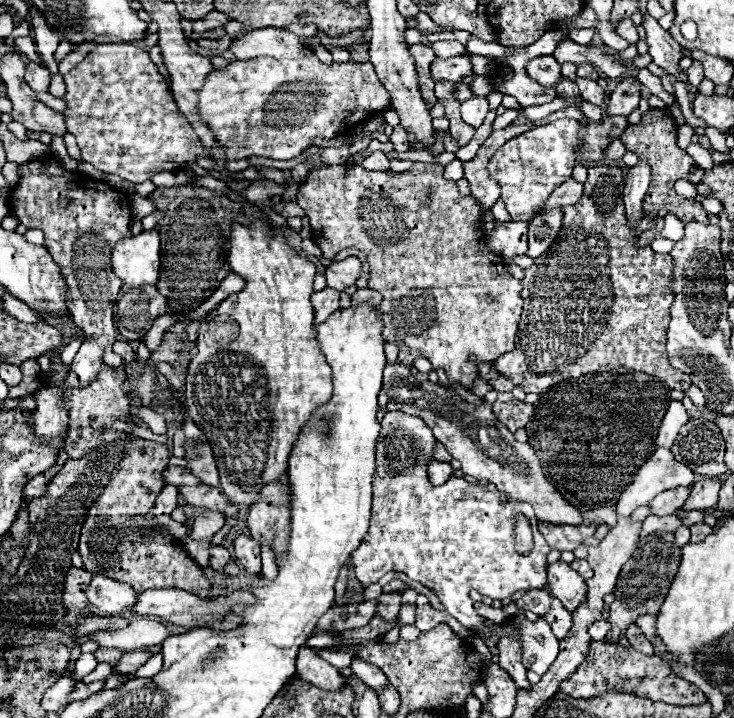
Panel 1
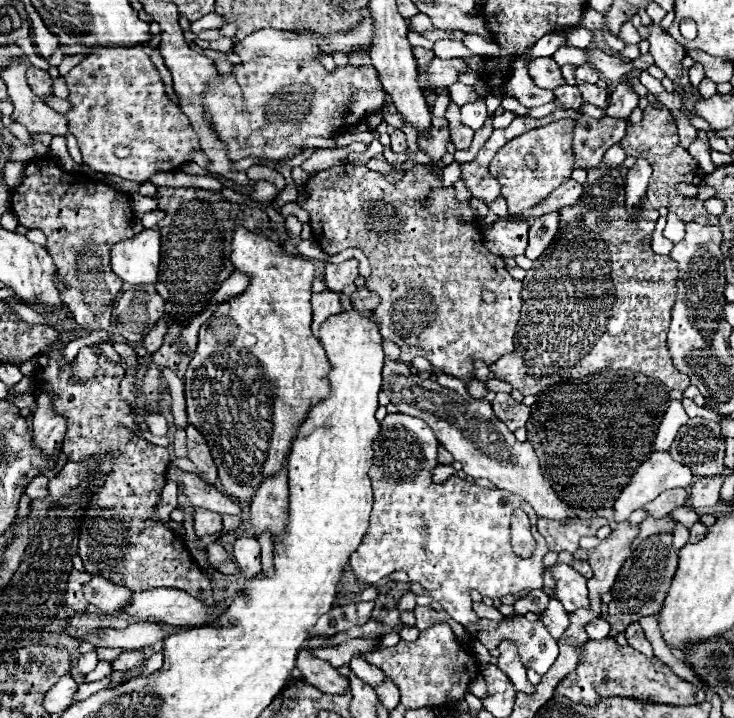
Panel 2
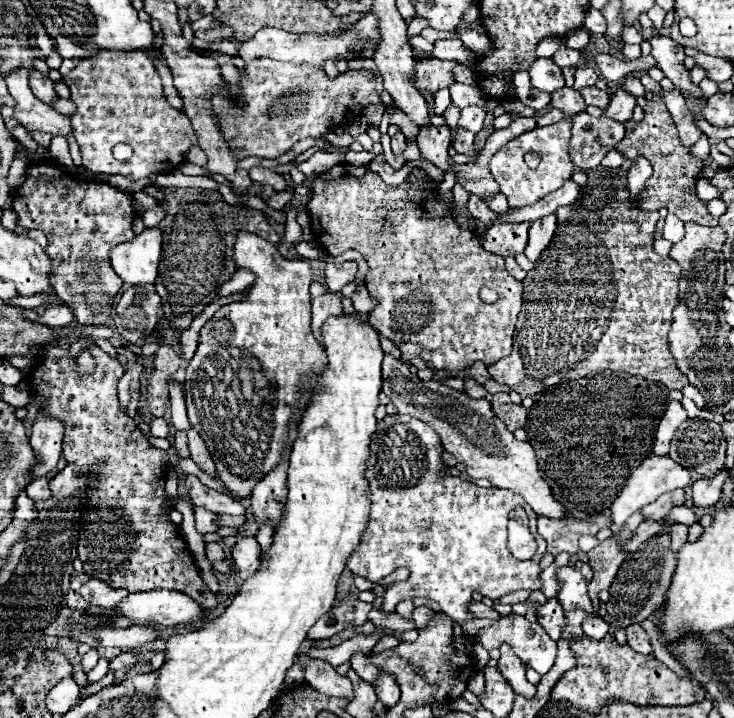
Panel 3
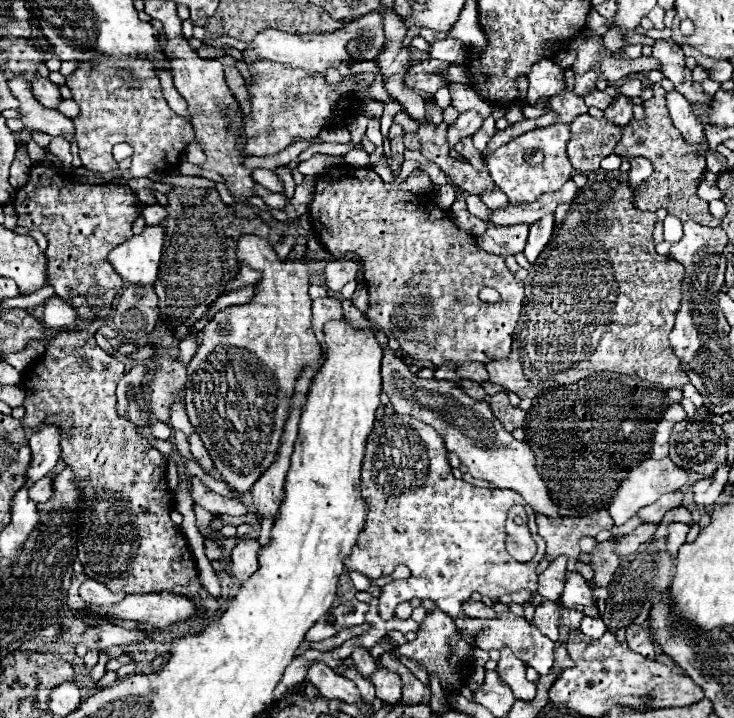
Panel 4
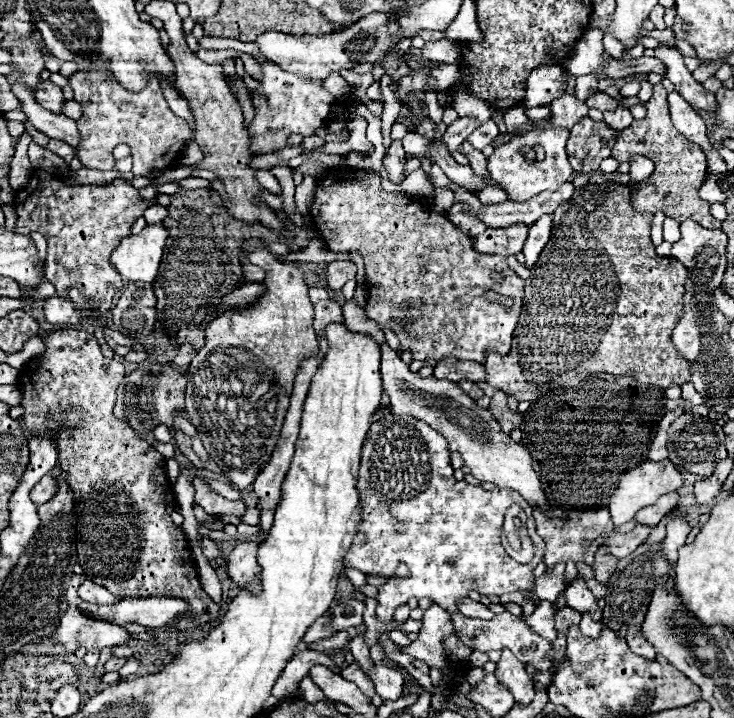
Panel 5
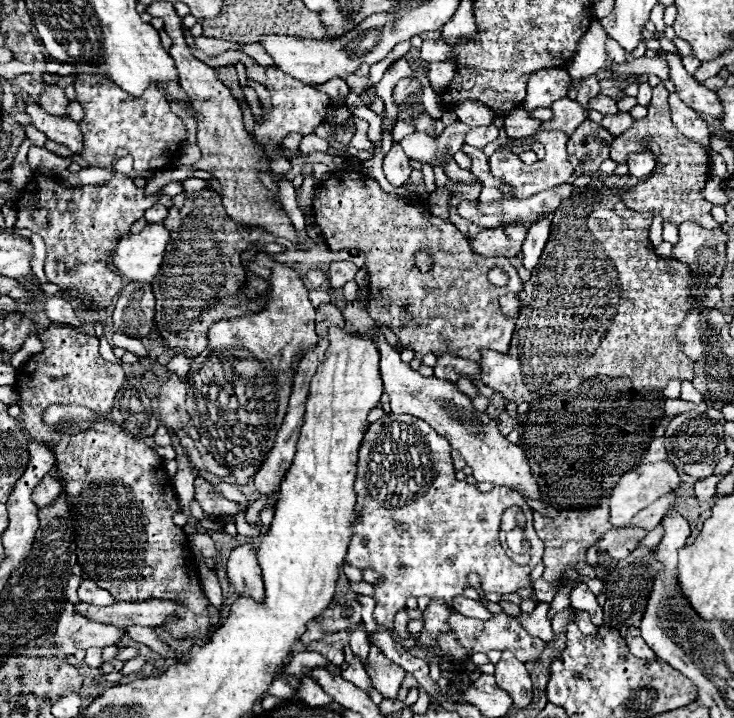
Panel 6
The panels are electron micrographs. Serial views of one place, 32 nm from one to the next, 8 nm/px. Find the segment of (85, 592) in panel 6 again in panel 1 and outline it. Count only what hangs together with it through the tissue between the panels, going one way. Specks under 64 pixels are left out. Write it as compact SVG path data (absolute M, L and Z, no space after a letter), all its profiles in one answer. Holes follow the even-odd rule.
M94 576L84 592L88 602L106 616L126 612L136 602L136 592L132 588L126 588L126 584L120 584L106 576Z

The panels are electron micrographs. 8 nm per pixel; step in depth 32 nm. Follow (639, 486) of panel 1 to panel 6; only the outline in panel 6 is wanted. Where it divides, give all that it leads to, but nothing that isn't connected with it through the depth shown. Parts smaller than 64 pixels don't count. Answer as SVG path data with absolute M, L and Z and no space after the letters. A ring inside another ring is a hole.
M656 462L656 464L644 464L630 470L630 474L622 476L622 482L614 486L610 494L610 512L612 512L612 526L626 526L634 514L650 506L654 500L658 500L662 494L674 492L680 486L680 474L676 468L668 462Z

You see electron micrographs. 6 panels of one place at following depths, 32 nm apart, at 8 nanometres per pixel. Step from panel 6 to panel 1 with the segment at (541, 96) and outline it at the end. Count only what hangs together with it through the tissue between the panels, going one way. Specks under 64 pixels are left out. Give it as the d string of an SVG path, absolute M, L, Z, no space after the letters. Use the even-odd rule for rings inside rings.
M540 56L530 60L526 72L544 88L554 88L560 82L560 64L552 56Z

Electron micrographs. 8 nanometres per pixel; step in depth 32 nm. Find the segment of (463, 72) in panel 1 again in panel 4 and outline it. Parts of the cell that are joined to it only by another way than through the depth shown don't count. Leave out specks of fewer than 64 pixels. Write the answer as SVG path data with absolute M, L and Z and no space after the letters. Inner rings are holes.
M425 60L411 67L409 73L405 76L404 83L407 87L434 94L442 86L440 74L436 74L436 72L442 72L448 66L450 66L448 62Z

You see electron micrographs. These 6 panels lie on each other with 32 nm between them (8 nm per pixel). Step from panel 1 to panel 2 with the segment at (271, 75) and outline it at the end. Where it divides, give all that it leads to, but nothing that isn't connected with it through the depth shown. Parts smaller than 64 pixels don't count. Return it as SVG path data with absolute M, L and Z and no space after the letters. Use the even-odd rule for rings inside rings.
M254 58L242 66L234 66L234 76L218 76L202 96L206 116L212 120L220 140L228 148L232 160L242 160L248 156L258 156L266 160L282 160L294 156L302 140L310 136L330 138L336 130L344 130L350 124L360 122L372 108L382 108L384 90L378 84L374 68L336 68L334 74L328 74L318 62L290 62L290 60L272 60L272 58Z

